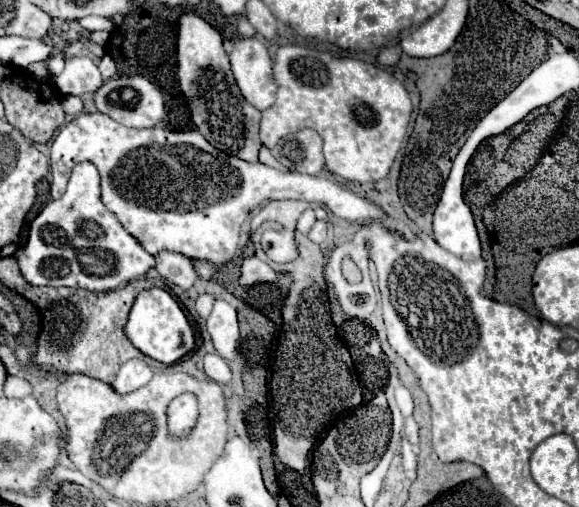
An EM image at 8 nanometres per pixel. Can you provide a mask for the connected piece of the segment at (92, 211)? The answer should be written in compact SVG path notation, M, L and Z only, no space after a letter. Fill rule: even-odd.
M78 163L72 171L68 191L58 201L48 201L42 213L30 223L28 243L16 251L16 261L22 275L32 285L52 285L52 287L80 287L86 291L108 291L146 275L154 265L154 257L148 255L136 239L118 223L114 213L110 213L100 201L100 175L92 163Z

